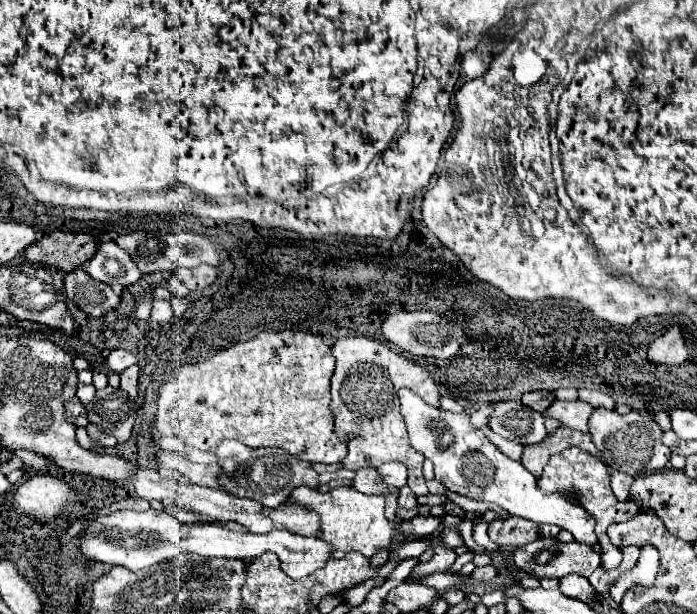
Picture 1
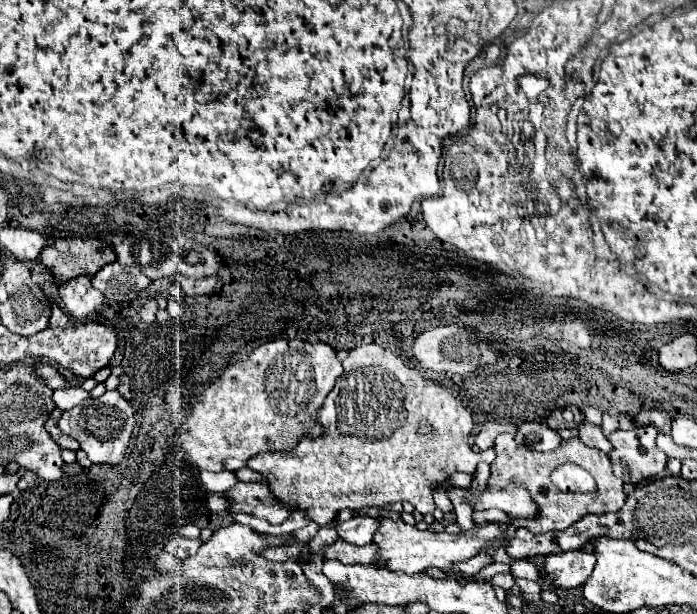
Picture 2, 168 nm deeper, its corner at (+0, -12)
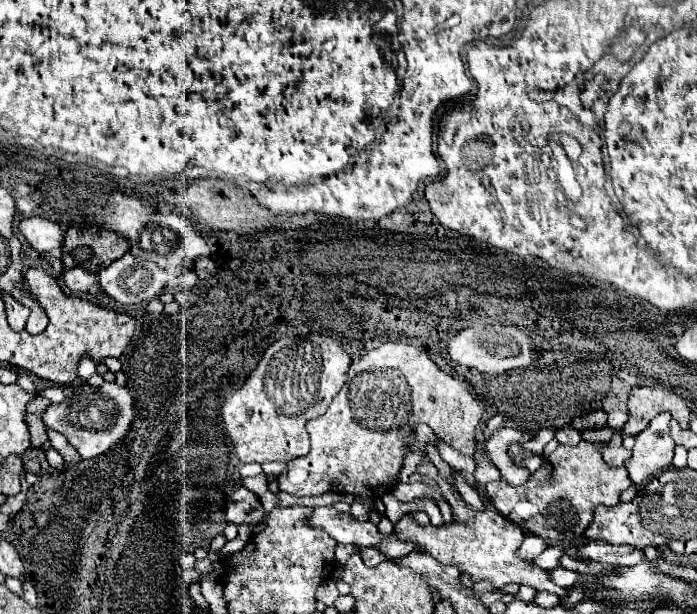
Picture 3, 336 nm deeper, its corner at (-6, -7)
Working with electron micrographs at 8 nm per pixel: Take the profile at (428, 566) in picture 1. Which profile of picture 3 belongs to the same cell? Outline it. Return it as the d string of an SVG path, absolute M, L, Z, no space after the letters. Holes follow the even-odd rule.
M528 535L528 537L524 539L524 547L520 549L520 555L524 555L524 559L536 557L536 555L540 555L546 547L548 547L548 543L546 543L544 539L534 537L534 535Z

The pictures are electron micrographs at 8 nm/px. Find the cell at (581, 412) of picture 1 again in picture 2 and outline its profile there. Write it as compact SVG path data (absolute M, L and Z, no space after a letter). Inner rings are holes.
M582 422L578 426L578 438L586 444L586 446L594 446L602 452L610 452L610 442L606 440L606 436L602 434L602 428L596 426L596 424L590 424L590 422Z

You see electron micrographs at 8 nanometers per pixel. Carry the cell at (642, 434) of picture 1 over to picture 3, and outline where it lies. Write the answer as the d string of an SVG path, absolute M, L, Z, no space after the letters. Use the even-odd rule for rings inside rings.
M660 413L640 435L636 435L636 445L626 467L634 485L646 485L652 475L672 465L676 445L670 437L670 419L670 415Z

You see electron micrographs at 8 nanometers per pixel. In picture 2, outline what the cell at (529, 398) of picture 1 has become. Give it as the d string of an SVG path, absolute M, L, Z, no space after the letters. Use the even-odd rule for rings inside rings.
M568 406L568 408L562 408L562 410L554 410L548 416L548 426L552 430L576 428L580 422L584 422L584 416L582 416L580 408L576 408L576 406Z

